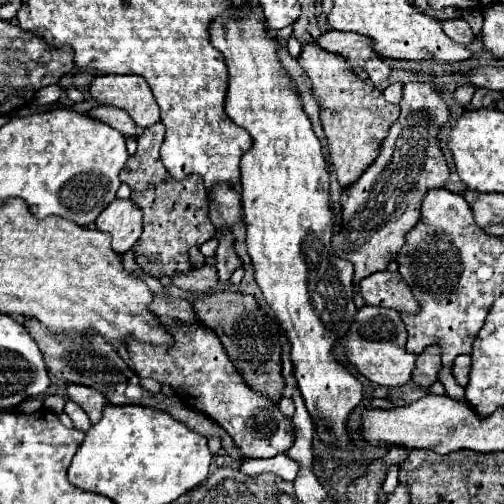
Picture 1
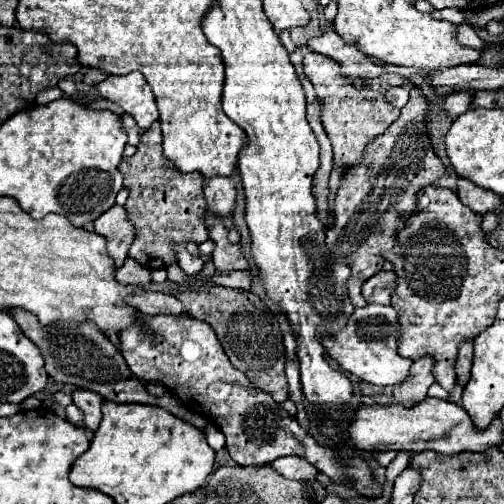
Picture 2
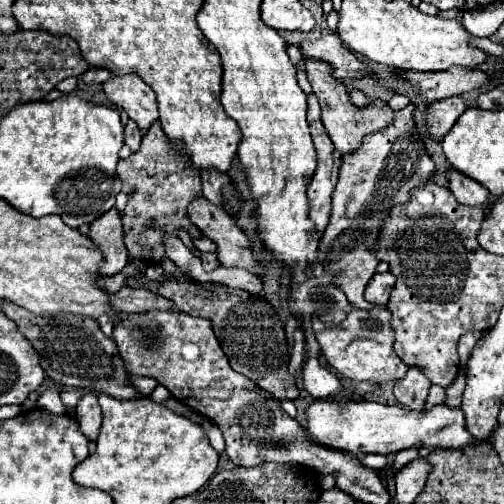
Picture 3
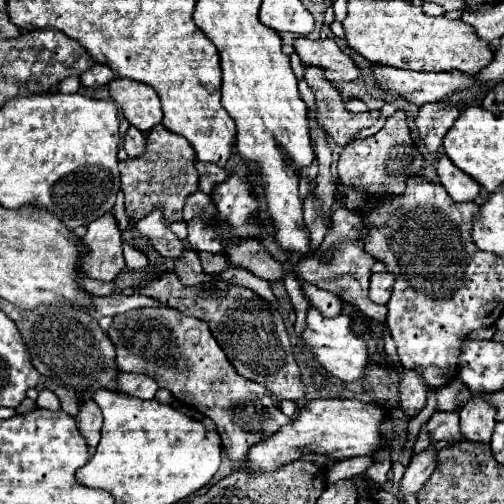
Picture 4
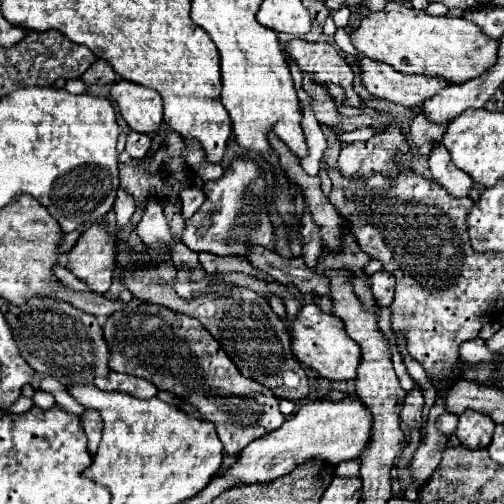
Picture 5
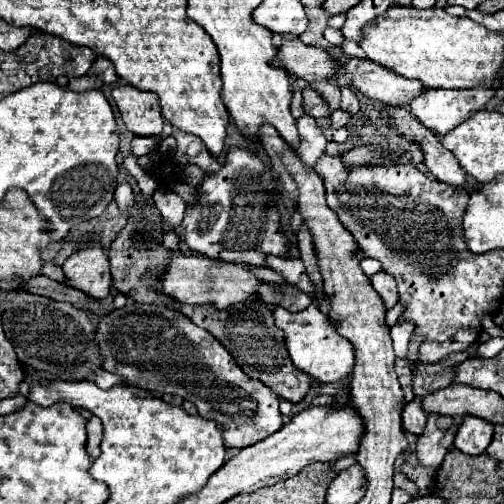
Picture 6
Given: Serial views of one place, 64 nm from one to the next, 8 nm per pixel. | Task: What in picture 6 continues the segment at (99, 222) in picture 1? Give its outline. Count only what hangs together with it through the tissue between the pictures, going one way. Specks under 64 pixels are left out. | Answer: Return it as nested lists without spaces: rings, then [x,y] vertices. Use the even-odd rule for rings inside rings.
[[[88,238],[62,266],[68,276],[68,284],[90,294],[96,300],[108,296],[112,286],[110,276],[110,260],[106,250]]]

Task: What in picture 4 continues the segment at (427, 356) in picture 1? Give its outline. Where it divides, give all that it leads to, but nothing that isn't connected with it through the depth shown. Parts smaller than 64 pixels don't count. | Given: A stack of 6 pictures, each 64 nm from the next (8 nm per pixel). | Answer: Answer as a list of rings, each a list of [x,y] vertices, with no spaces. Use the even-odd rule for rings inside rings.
[[[406,370],[400,384],[398,394],[402,400],[402,410],[406,416],[416,416],[428,398],[428,386],[416,370]]]

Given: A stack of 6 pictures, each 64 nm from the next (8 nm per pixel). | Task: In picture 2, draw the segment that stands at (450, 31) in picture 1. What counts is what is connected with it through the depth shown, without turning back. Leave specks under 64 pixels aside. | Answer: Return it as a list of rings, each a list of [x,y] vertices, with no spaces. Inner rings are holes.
[[[466,22],[456,26],[456,40],[460,40],[464,46],[472,46],[472,48],[482,48],[484,46],[484,40],[480,40],[476,36],[476,32]]]

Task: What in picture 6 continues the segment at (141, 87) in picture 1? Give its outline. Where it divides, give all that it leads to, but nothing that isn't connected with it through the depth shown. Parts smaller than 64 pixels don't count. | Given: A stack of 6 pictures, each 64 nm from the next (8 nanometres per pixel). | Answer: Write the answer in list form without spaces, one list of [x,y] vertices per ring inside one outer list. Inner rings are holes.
[[[130,84],[116,86],[112,98],[122,114],[126,128],[136,136],[158,136],[164,126],[158,96],[154,92],[134,90]]]

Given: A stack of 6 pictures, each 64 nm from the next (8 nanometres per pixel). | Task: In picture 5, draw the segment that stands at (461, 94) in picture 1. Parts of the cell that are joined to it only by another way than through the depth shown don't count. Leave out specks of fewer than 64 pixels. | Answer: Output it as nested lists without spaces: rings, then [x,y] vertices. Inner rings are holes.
[[[418,112],[412,122],[412,140],[418,146],[418,152],[428,156],[434,150],[434,146],[442,140],[446,128],[448,128],[448,124],[444,128],[440,128],[440,124],[432,124],[432,122],[424,120],[424,116],[420,116],[420,112]]]

